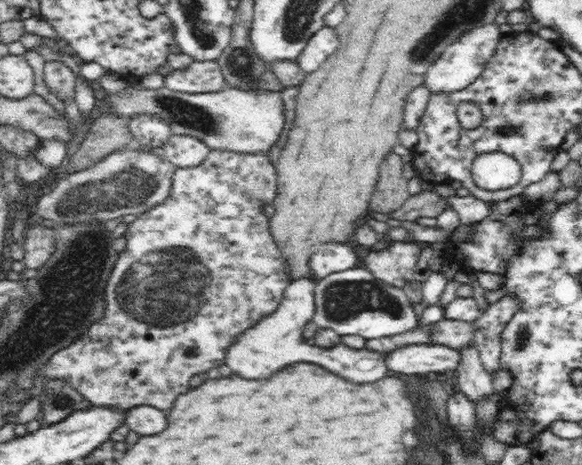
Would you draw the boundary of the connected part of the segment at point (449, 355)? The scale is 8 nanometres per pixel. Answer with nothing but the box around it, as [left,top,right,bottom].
[389,344,460,374]

